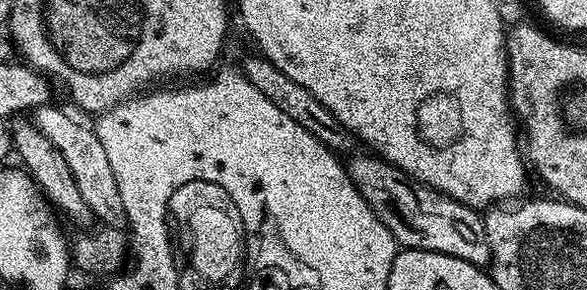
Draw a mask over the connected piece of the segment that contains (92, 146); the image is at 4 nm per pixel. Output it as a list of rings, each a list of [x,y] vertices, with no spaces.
[[[44,106],[34,109],[33,121],[41,134],[61,152],[62,158],[73,174],[73,180],[81,190],[81,197],[92,210],[96,221],[108,228],[120,230],[127,228],[127,216],[123,213],[121,190],[117,190],[117,178],[113,178],[113,166],[109,166],[109,158],[105,154],[105,146],[101,146],[101,138],[97,138],[94,127],[74,120],[67,112],[56,106]]]

